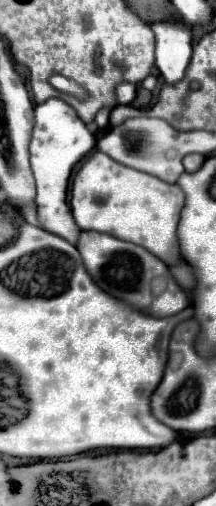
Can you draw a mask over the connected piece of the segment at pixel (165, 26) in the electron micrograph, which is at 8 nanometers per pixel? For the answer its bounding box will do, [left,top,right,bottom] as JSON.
[150,21,192,83]

